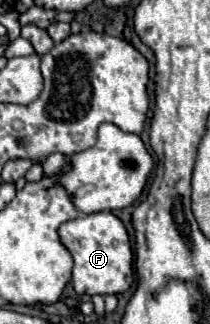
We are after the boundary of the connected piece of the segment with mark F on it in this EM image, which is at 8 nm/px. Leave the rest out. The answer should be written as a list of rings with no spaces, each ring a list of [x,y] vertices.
[[[99,211],[91,215],[81,215],[77,219],[65,221],[59,227],[61,243],[73,255],[73,289],[77,295],[117,295],[125,293],[133,285],[133,251],[131,239],[121,223],[111,211]]]

